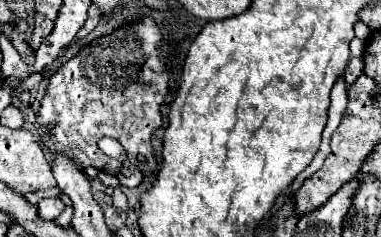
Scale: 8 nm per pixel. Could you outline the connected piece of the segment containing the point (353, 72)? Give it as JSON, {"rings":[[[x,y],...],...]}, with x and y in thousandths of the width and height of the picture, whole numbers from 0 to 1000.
{"rings":[[[929,236],[929,245],[919,253],[919,270],[913,270],[913,287],[908,287],[908,321],[903,321],[903,338],[908,338],[908,371],[913,371],[913,380],[919,380],[924,346],[929,346],[950,304],[955,304],[950,236]]]}

